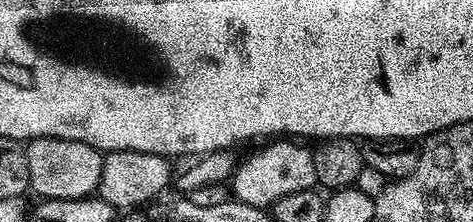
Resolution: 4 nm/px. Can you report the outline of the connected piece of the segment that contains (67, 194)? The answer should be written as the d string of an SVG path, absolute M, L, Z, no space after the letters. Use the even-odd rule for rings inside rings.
M38 137L27 140L23 144L26 153L26 166L30 169L30 181L28 182L31 194L40 196L41 200L57 199L58 201L74 201L75 199L87 199L95 196L100 190L102 181L102 165L104 155L96 147L82 141L62 139L60 137Z

